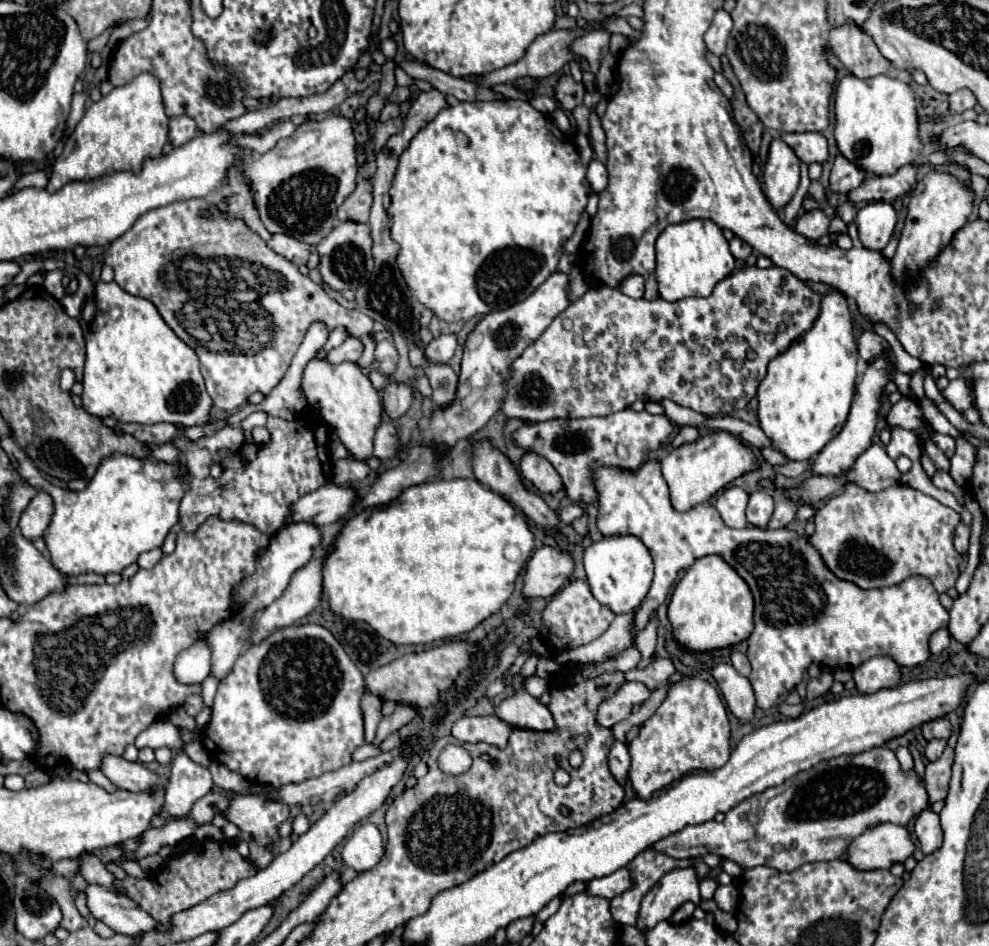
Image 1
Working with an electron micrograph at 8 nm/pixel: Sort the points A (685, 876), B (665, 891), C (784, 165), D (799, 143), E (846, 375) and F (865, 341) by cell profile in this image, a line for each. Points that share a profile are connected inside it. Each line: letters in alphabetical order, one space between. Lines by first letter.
A B
C
D
E
F

